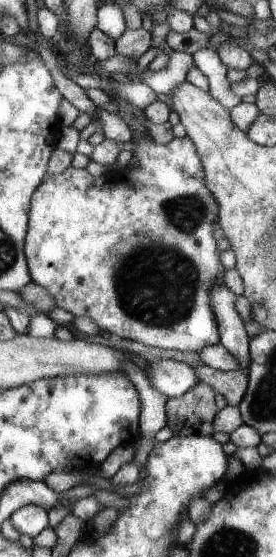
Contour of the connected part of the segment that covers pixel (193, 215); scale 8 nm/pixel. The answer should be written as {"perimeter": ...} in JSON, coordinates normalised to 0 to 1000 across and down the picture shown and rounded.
{"perimeter":[[[529,239],[525,248],[475,246],[486,260],[478,278],[493,285],[482,303],[402,307],[370,316],[337,318],[308,302],[264,302],[257,296],[207,314],[156,321],[112,350],[112,368],[101,375],[101,406],[87,425],[87,460],[116,510],[149,513],[192,537],[196,548],[261,562],[268,569],[330,573],[355,591],[384,594],[402,603],[467,609],[540,623],[576,627],[641,627],[641,630],[717,632],[743,621],[786,618],[797,598],[764,553],[768,519],[808,510],[808,478],[797,474],[797,449],[764,422],[764,402],[783,397],[793,370],[750,339],[736,296],[710,262],[678,244],[627,248],[605,260],[562,257]]]}

